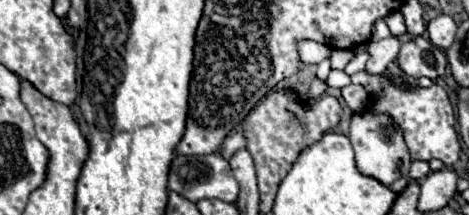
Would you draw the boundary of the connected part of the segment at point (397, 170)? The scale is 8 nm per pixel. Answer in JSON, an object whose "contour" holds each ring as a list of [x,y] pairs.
{"contour":[[[359,110],[359,112],[351,118],[349,140],[351,140],[353,150],[355,150],[357,168],[359,168],[363,174],[377,178],[377,180],[383,182],[385,186],[393,184],[393,182],[399,180],[403,174],[409,174],[409,168],[411,168],[409,150],[407,150],[407,144],[405,144],[405,140],[403,140],[401,128],[393,122],[393,118],[391,118],[389,114],[375,114],[375,112],[371,112],[371,110]]]}

